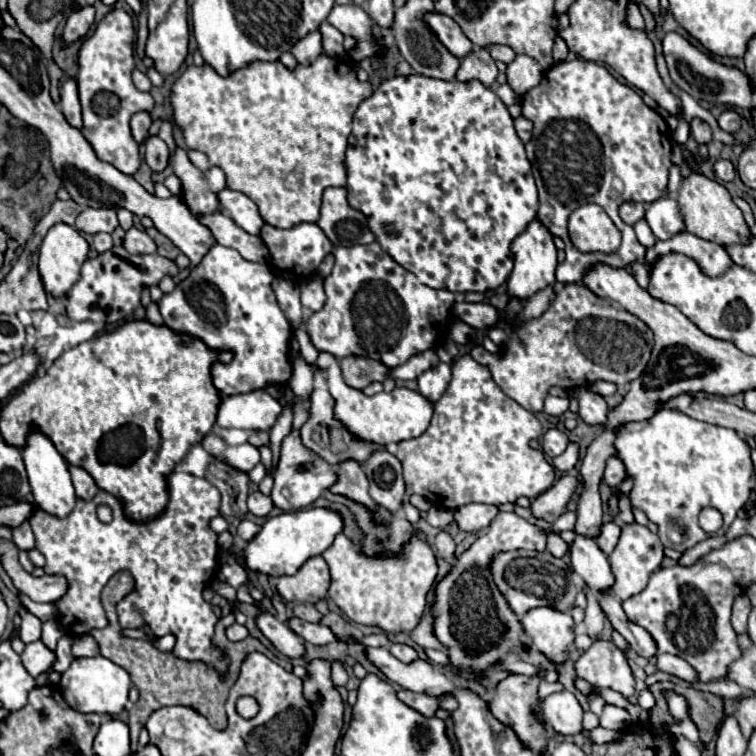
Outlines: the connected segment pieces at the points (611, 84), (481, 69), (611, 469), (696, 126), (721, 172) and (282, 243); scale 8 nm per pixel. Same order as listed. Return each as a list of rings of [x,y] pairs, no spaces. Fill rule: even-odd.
[[[573,59],[573,61],[561,61],[555,63],[549,71],[545,71],[541,83],[527,91],[521,101],[523,117],[533,121],[533,137],[525,145],[527,157],[533,165],[533,175],[539,189],[539,215],[537,219],[551,231],[551,235],[557,235],[565,243],[565,261],[557,265],[557,281],[559,283],[579,283],[583,279],[583,273],[587,267],[595,265],[597,261],[603,261],[613,267],[627,267],[633,261],[645,261],[645,247],[637,241],[635,229],[621,221],[617,215],[617,209],[625,201],[641,201],[651,203],[665,195],[667,181],[669,181],[669,169],[671,169],[671,135],[665,119],[651,107],[647,107],[641,99],[641,95],[631,89],[629,85],[621,83],[617,77],[613,77],[605,65],[585,61],[585,59]],[[587,203],[597,203],[605,207],[611,221],[617,225],[617,229],[623,235],[623,241],[615,253],[581,253],[567,235],[567,219],[569,215]]]
[[[473,49],[467,57],[463,57],[461,67],[457,71],[459,81],[471,81],[479,79],[485,87],[491,87],[491,83],[497,79],[497,65],[487,49]]]
[[[611,457],[609,461],[607,461],[607,467],[605,467],[605,481],[609,483],[609,485],[613,485],[613,487],[617,487],[623,479],[625,479],[625,467],[623,467],[623,461],[619,459],[619,457]]]
[[[697,117],[691,121],[691,135],[695,137],[697,143],[709,143],[713,139],[711,137],[711,127],[705,121],[697,119]]]
[[[719,159],[719,161],[715,161],[715,163],[713,163],[713,171],[715,171],[717,179],[721,179],[723,183],[735,179],[735,167],[733,167],[733,163],[727,161],[727,159]]]
[[[299,223],[291,229],[277,229],[271,225],[263,225],[261,239],[265,241],[265,245],[269,247],[269,253],[271,253],[271,259],[269,259],[271,269],[275,273],[279,273],[281,277],[289,277],[293,281],[305,281],[305,279],[313,277],[317,273],[319,263],[333,251],[331,241],[321,231],[321,227],[315,223]]]

